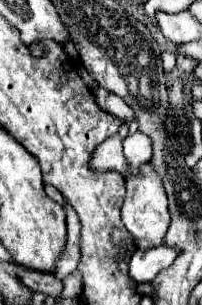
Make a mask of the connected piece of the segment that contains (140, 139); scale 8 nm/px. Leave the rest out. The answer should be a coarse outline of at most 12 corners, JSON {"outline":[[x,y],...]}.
{"outline":[[135,132],[123,140],[127,174],[151,158],[151,140]]}

